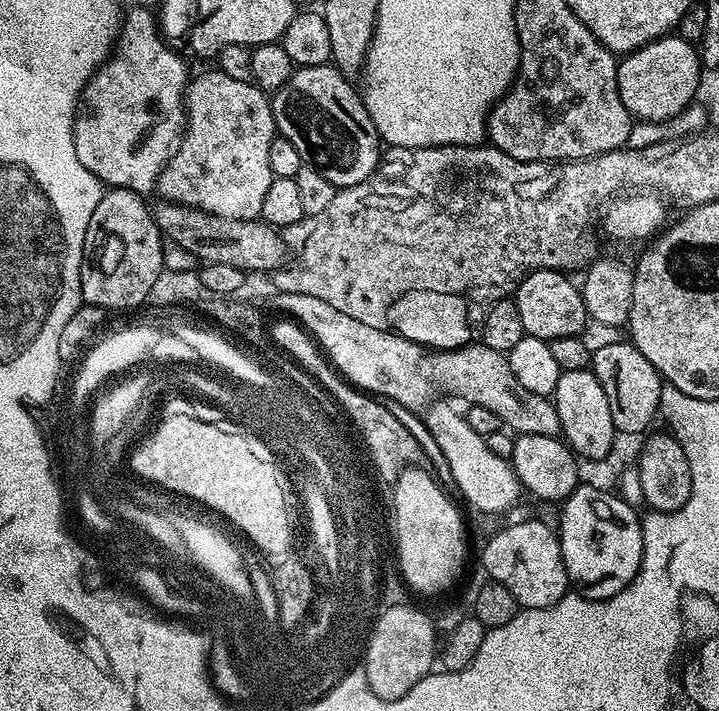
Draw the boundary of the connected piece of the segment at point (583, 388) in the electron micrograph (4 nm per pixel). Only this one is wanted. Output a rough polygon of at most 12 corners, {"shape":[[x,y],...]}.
{"shape":[[561,372],[554,403],[563,439],[602,459],[616,432],[602,382]]}

